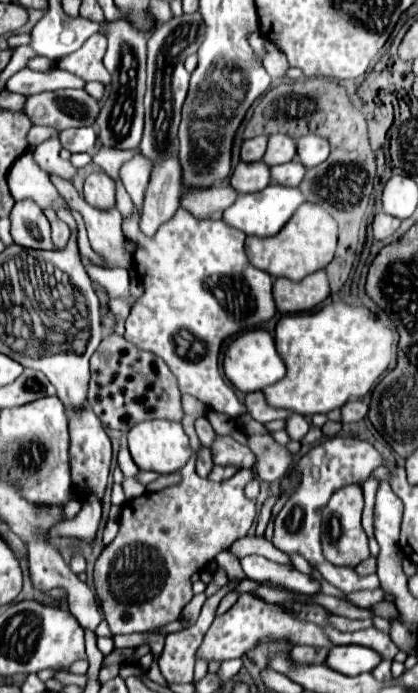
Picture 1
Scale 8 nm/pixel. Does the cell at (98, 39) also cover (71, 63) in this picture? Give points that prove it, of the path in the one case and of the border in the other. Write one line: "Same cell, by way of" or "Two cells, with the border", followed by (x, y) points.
Same cell, by way of (85, 50)

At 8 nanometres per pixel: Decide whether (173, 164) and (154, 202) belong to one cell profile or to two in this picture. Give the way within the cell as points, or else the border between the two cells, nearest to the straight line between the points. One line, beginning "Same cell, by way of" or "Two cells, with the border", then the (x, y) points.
Same cell, by way of (158, 183)

